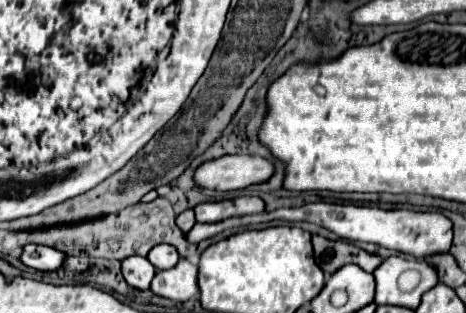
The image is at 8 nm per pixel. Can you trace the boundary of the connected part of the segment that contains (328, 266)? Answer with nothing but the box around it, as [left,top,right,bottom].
[312,236,382,276]

